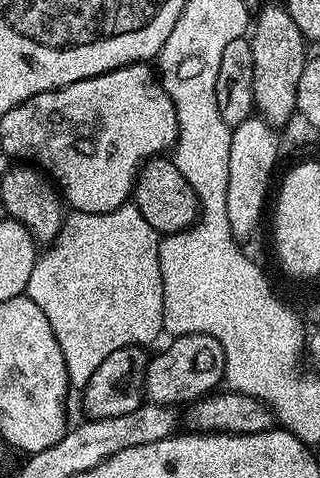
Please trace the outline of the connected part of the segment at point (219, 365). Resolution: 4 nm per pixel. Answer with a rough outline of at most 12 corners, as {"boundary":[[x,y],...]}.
{"boundary":[[182,333],[148,362],[154,405],[199,401],[224,381],[218,339]]}

